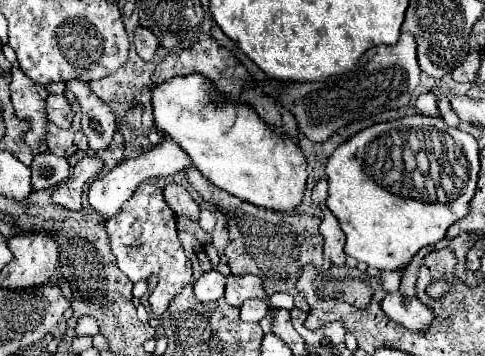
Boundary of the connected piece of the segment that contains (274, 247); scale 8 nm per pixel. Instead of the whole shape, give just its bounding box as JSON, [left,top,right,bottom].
[185,166,333,312]

